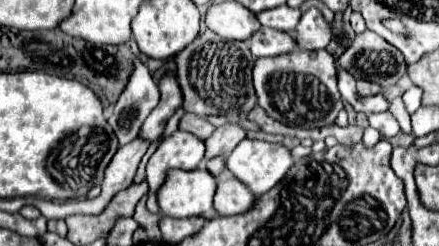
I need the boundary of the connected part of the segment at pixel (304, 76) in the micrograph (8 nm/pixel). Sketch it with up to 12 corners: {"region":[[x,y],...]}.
{"region":[[325,49],[257,59],[267,115],[289,127],[331,125],[343,109]]}

